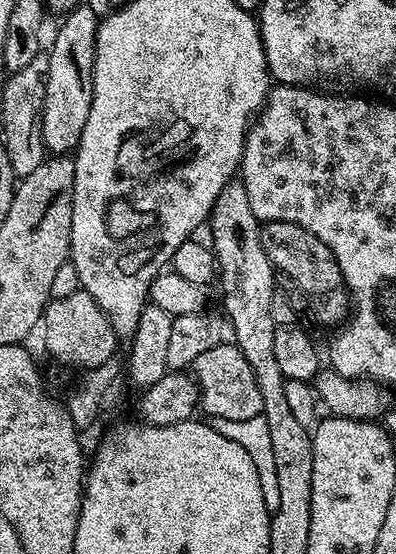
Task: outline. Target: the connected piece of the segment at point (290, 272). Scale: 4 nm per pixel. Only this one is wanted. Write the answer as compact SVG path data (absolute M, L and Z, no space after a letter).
M268 222L261 227L262 247L268 260L279 275L287 274L293 285L306 293L311 303L318 305L318 318L326 326L338 328L351 317L352 299L346 288L346 281L340 272L340 264L328 248L312 232L296 222Z

